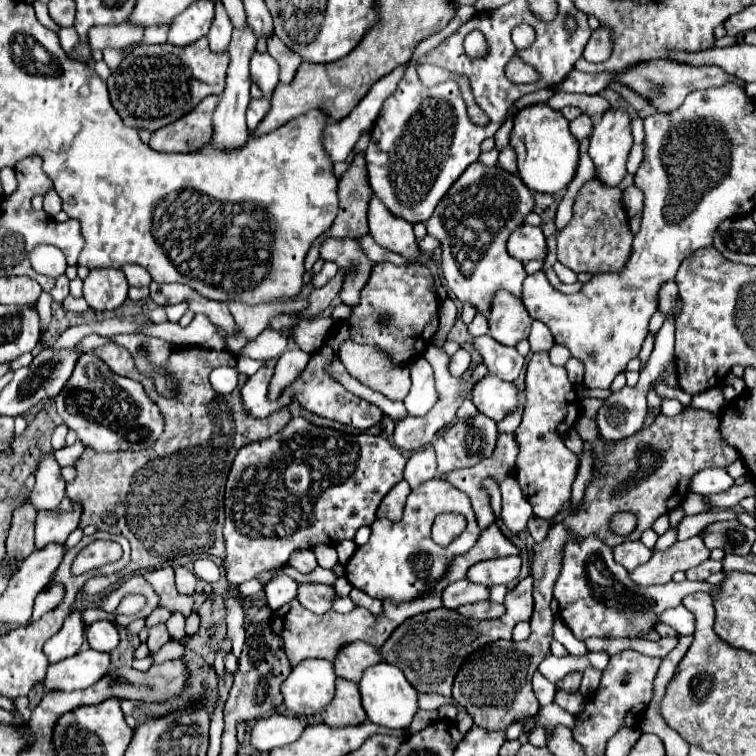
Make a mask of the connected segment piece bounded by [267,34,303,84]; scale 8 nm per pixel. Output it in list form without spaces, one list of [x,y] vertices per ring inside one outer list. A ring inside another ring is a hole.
[[[275,34],[267,40],[267,52],[279,62],[279,80],[289,84],[299,68],[299,64],[303,62],[303,58],[295,52],[291,52]]]

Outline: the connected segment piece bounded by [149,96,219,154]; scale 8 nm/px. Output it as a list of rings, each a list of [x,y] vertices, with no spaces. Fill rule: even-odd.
[[[219,96],[203,98],[193,112],[173,122],[171,126],[161,128],[151,136],[151,148],[157,152],[197,152],[209,146],[213,136],[213,112],[219,104]]]

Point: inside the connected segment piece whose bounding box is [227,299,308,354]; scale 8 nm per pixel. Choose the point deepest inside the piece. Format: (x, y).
(251, 320)

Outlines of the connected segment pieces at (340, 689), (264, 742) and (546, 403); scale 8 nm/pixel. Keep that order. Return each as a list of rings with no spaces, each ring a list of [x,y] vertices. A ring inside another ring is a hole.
[[[339,678],[335,700],[327,708],[323,708],[323,712],[319,712],[319,716],[331,728],[363,724],[367,720],[367,716],[361,706],[361,696],[359,696],[357,684]]]
[[[273,714],[269,718],[255,720],[251,728],[251,744],[261,750],[269,752],[277,746],[285,746],[295,742],[303,728],[307,728],[309,722],[305,716],[289,716],[289,714]]]
[[[535,352],[531,356],[525,382],[525,412],[519,428],[515,430],[519,442],[515,476],[521,490],[529,494],[533,512],[541,518],[551,520],[569,500],[571,484],[577,476],[579,458],[565,446],[565,434],[575,424],[575,416],[579,418],[581,406],[575,388],[567,378],[567,370],[563,366],[553,366],[549,360],[549,352]]]

